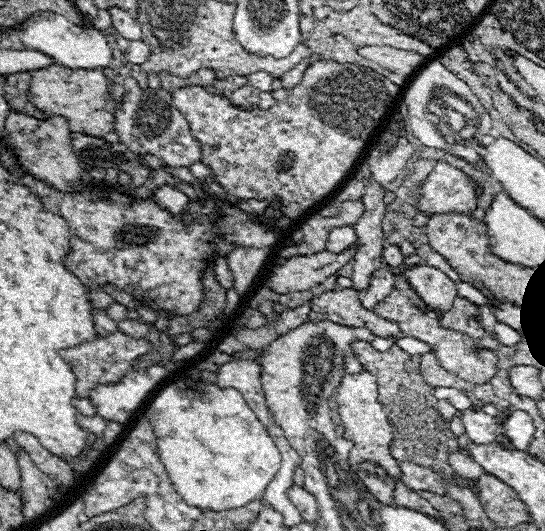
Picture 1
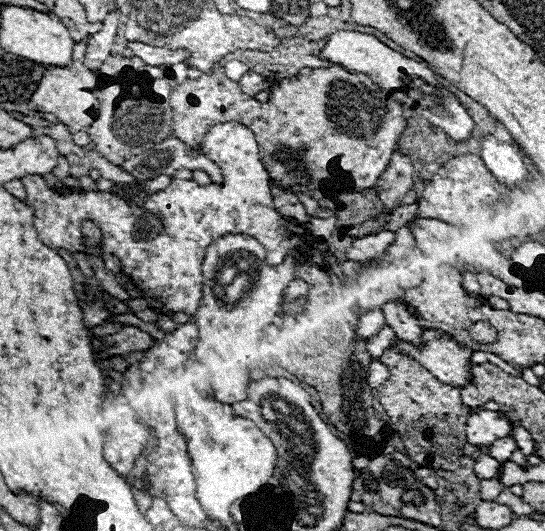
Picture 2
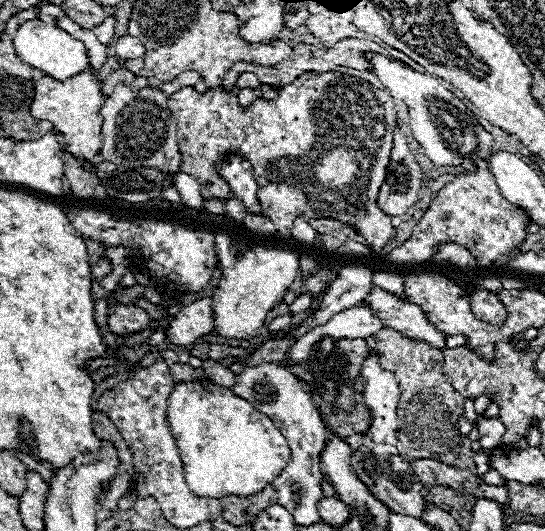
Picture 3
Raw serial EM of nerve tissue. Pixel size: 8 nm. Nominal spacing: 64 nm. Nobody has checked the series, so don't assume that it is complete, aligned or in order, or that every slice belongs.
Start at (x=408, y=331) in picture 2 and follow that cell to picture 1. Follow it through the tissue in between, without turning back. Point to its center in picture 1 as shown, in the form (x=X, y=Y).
(x=337, y=146)

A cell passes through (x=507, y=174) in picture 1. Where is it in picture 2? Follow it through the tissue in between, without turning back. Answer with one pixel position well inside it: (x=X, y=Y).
(x=504, y=162)

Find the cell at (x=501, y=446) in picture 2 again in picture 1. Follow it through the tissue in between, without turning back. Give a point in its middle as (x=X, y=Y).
(x=482, y=428)

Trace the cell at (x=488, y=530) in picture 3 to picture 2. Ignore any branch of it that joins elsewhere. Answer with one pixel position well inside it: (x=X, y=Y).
(x=490, y=515)

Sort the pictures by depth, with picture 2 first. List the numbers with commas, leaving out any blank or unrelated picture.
2, 3, 1

